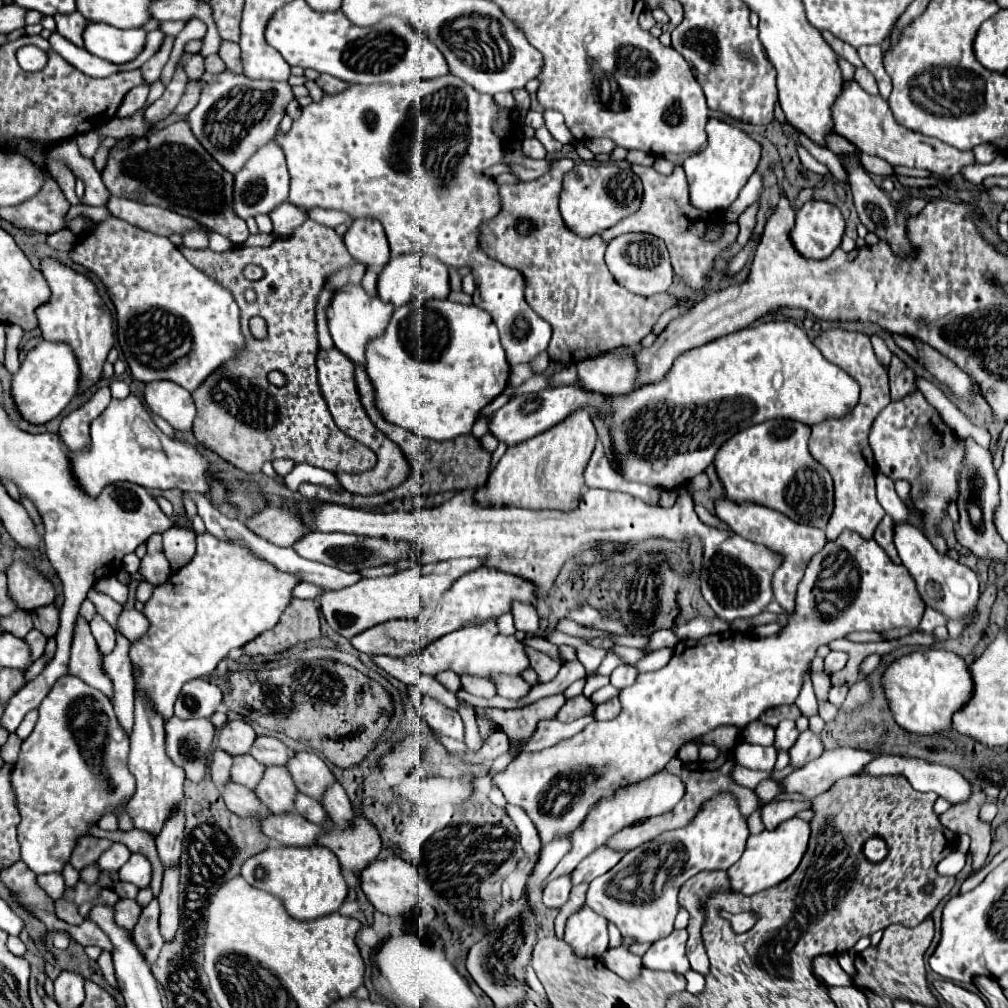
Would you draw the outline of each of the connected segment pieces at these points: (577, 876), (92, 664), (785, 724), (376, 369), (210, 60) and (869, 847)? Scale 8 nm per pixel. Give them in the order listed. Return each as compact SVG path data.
M597 847L593 853L589 853L579 867L575 867L575 871L571 873L571 881L573 885L581 883L581 881L593 881L595 877L607 873L611 867L615 867L619 863L619 859L623 857L623 851L615 851L611 847Z
M77 615L75 629L73 629L73 647L71 647L71 661L69 661L69 675L77 675L87 685L103 691L111 697L111 679L103 675L103 665L99 663L103 653L95 645L95 637L91 635L89 621L83 615Z
M781 721L777 725L777 731L775 731L775 751L789 751L793 747L793 743L797 741L799 737L799 731L795 729L795 721Z
M449 299L411 301L395 309L383 337L367 347L367 375L375 387L377 407L383 417L425 439L445 441L469 433L479 411L489 405L509 381L509 363L499 341L499 329L491 315L475 305L461 305Z
M217 53L205 57L205 73L219 73L219 71L225 71L223 59Z
M879 837L869 839L865 843L865 855L867 855L867 859L871 857L871 861L881 861L887 855L887 847L885 847L883 839L879 839Z

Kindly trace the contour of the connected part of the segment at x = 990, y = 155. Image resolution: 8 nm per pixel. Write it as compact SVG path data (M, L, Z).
M985 143L985 145L975 147L973 155L975 155L977 163L991 163L997 157L997 147L991 147L989 143Z

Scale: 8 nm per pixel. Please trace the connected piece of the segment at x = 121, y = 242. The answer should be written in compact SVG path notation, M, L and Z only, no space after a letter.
M105 219L97 231L79 239L71 251L75 263L97 273L107 285L109 295L117 307L117 337L131 375L143 383L167 379L179 383L187 391L195 391L207 375L217 371L223 363L239 359L245 349L245 337L239 323L239 307L231 293L195 269L181 251L171 245L167 237L143 231L121 219Z

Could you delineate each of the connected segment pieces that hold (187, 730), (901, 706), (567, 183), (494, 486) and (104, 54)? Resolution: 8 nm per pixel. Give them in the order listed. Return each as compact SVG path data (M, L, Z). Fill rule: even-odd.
M171 717L165 723L167 731L167 755L185 769L187 779L201 783L207 767L211 745L215 739L215 727L211 719L179 719Z
M927 649L897 659L887 669L883 685L893 717L903 729L923 737L941 737L945 731L951 731L951 715L961 711L963 703L971 699L975 683L963 657L943 649Z
M579 163L563 179L559 209L561 209L563 221L571 231L575 231L581 237L587 237L587 235L591 237L595 233L601 233L613 227L625 215L631 215L635 209L639 209L641 195L643 195L641 179L631 169L619 169L615 165L597 167L589 163ZM613 179L615 179L615 193L613 193Z
M587 411L569 415L563 423L549 431L535 435L515 447L509 447L491 471L485 487L479 487L473 495L477 505L487 507L523 507L523 509L555 509L571 511L579 503L581 489L585 487L585 467L595 449L597 431Z
M89 23L83 33L85 49L111 63L129 63L145 47L145 29L117 29L105 23Z

